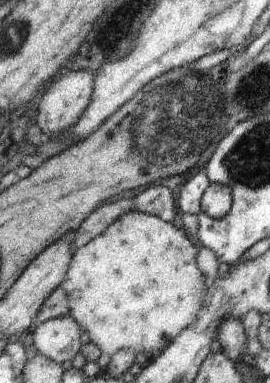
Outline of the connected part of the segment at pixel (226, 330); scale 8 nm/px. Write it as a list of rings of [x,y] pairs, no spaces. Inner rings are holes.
[[[223,319],[219,325],[216,340],[222,346],[223,354],[232,363],[238,364],[239,358],[248,358],[247,341],[242,321],[239,319]]]

